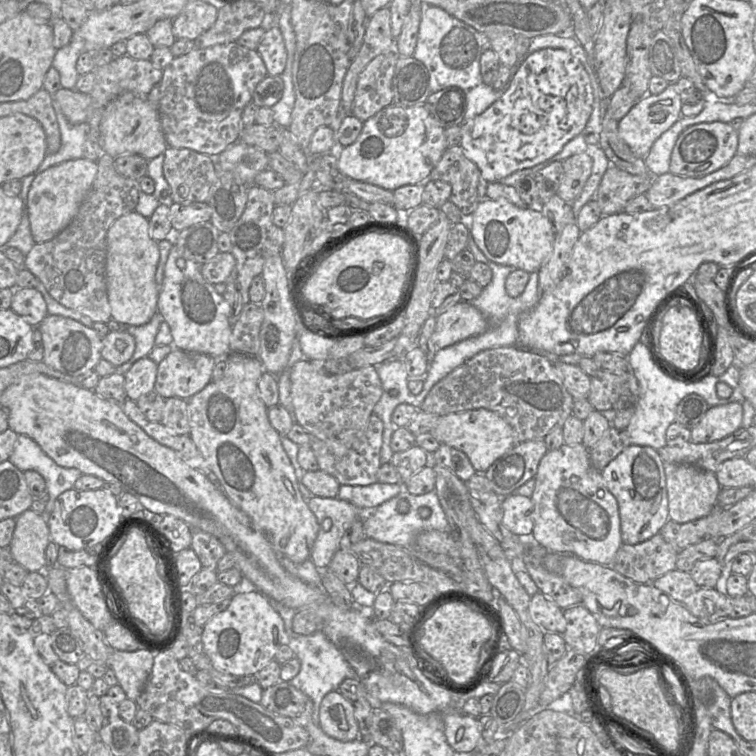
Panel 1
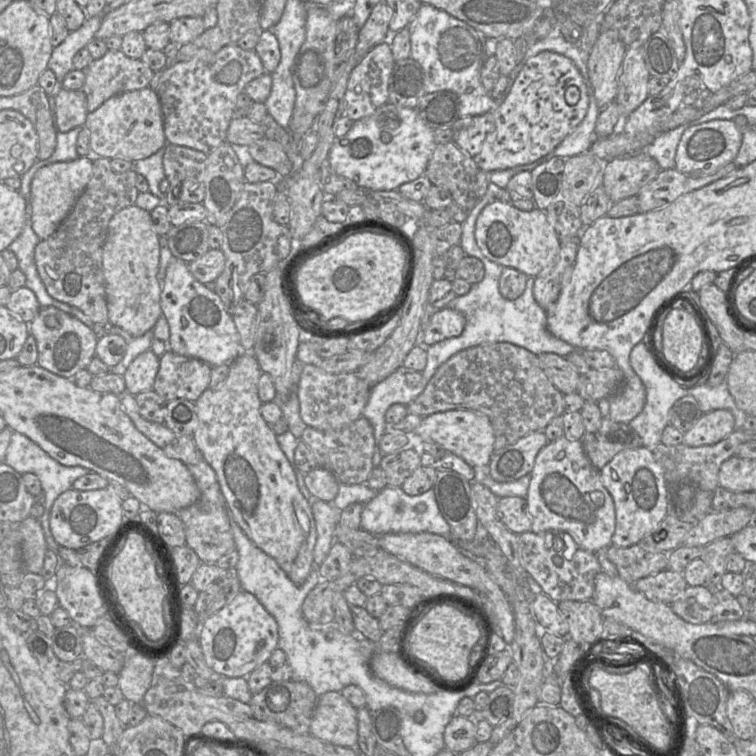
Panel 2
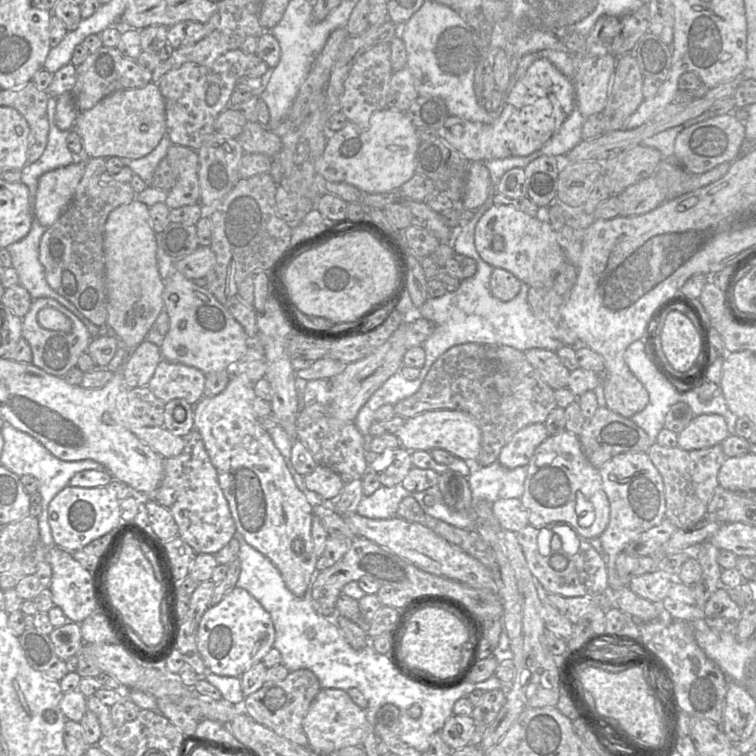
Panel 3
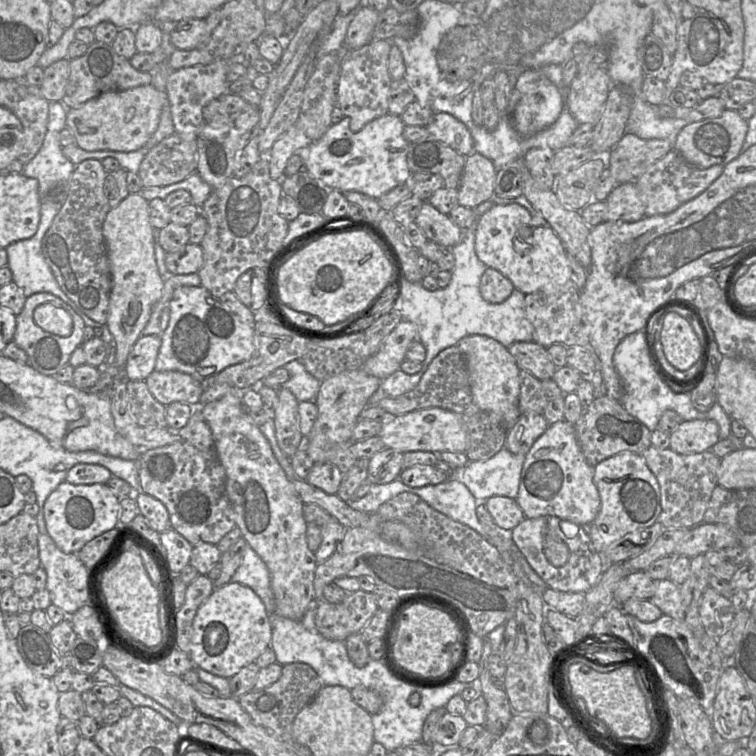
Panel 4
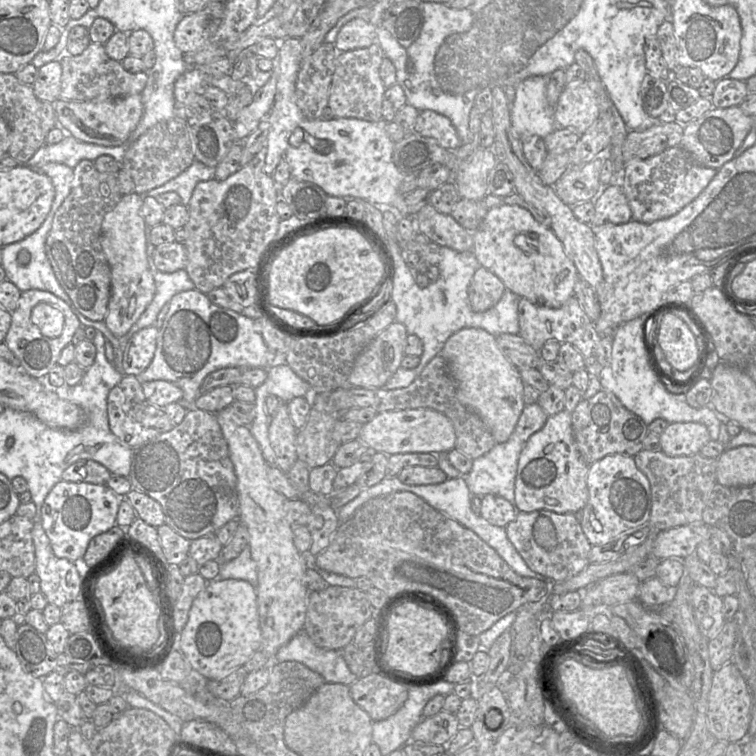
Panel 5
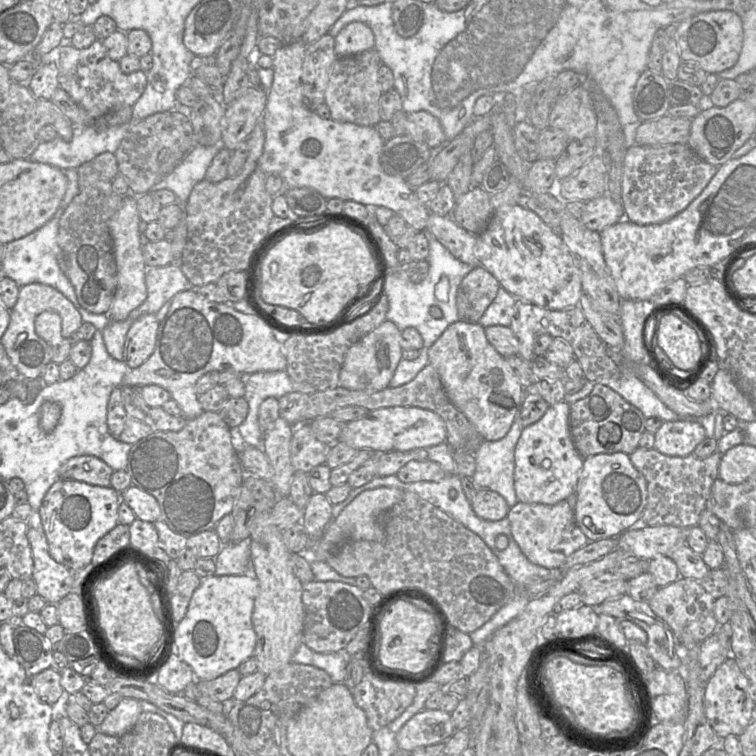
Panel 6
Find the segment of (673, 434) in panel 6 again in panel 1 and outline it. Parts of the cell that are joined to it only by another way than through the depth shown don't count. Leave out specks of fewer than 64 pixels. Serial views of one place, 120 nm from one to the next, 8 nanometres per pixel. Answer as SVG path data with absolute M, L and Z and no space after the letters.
M738 402L710 407L702 420L691 429L692 443L712 443L741 428L742 405Z

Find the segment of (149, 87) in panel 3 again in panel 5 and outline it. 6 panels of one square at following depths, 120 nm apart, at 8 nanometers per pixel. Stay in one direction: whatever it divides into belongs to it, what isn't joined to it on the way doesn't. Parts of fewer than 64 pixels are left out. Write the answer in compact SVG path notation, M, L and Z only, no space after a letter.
M141 94L92 101L58 99L53 105L57 126L60 126L68 135L86 143L106 147L122 145L136 129L144 112Z

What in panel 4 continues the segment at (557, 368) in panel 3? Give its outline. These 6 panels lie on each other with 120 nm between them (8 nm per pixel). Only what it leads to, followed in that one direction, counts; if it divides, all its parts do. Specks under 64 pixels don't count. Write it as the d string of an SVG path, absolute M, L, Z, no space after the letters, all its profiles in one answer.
M516 342L508 351L521 370L526 370L539 380L552 379L557 367L552 362L547 348L536 342Z

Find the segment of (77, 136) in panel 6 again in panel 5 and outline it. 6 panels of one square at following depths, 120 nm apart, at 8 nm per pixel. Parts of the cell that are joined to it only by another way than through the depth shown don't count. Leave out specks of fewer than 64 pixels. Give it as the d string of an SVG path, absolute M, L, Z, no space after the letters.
M67 134L57 144L44 144L25 165L39 169L46 163L55 162L74 168L82 160L95 161L102 155L118 158L124 155L131 145L126 140L120 146L106 147L86 143Z

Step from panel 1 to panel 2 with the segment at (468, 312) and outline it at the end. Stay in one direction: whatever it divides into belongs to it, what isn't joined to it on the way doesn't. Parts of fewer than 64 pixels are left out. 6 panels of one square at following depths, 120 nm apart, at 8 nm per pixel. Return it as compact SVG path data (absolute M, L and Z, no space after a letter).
M451 308L438 310L427 329L422 331L419 344L429 347L445 339L458 337L462 334L465 324L465 317L460 312Z

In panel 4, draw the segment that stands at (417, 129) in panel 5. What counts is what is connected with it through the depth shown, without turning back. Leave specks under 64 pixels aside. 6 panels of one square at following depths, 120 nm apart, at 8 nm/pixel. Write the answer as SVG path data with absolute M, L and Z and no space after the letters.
M434 113L426 128L429 135L464 156L468 156L474 151L474 141L469 129L449 113Z

